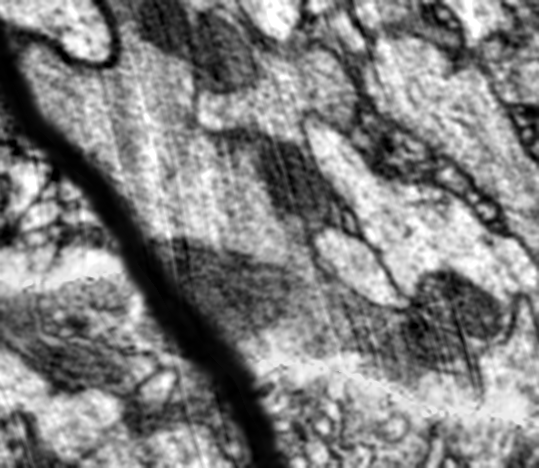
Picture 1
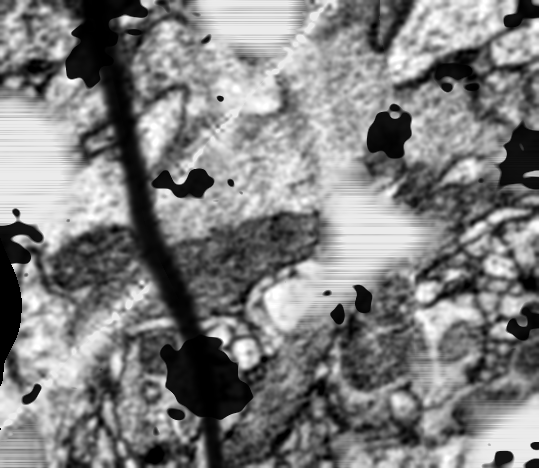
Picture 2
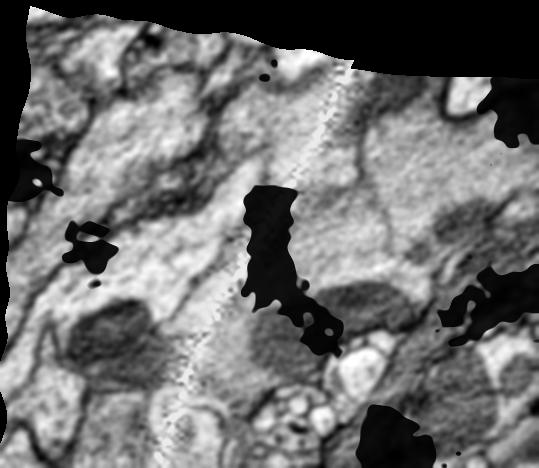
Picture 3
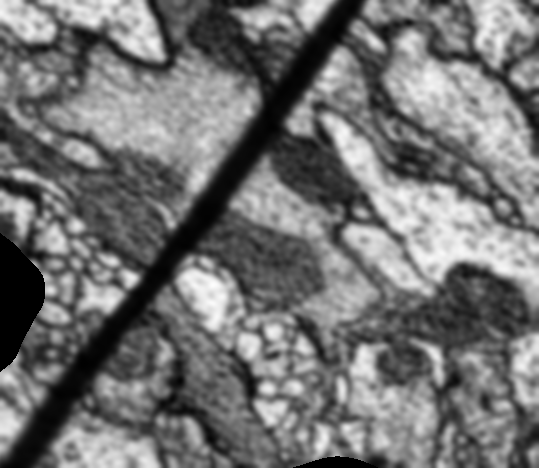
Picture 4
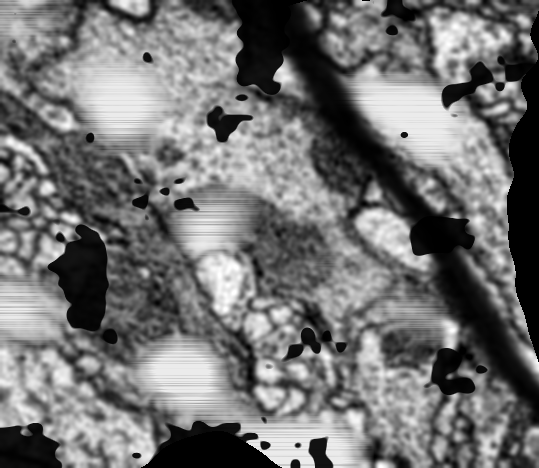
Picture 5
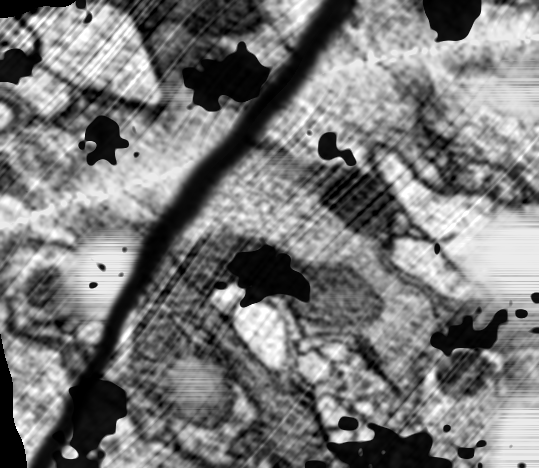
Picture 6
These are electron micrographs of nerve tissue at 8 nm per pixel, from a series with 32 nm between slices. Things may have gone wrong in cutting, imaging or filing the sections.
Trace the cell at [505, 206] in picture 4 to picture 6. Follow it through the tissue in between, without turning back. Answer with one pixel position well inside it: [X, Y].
[533, 210]

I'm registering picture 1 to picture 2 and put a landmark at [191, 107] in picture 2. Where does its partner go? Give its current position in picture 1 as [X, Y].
[301, 138]

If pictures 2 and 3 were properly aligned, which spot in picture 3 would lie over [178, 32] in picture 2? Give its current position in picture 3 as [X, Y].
[264, 90]

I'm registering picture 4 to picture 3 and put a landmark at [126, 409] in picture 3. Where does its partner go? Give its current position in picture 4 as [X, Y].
[465, 369]

